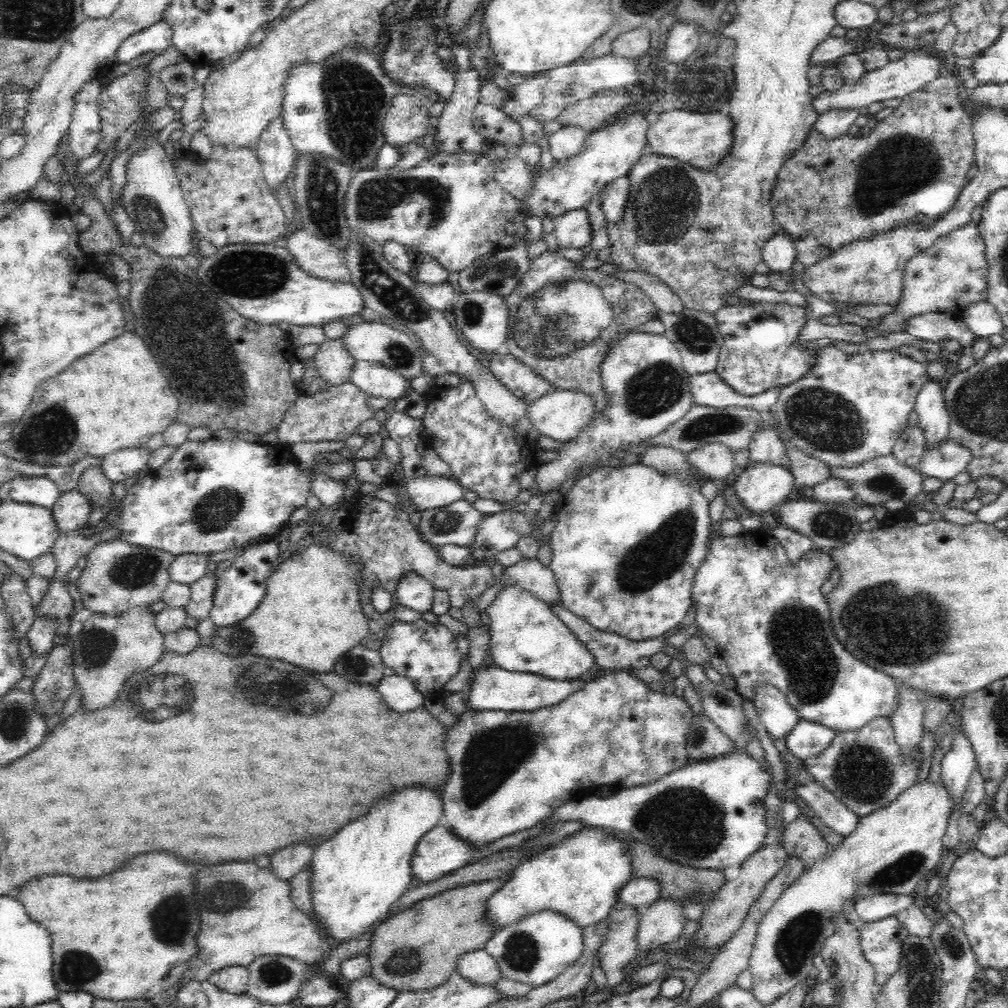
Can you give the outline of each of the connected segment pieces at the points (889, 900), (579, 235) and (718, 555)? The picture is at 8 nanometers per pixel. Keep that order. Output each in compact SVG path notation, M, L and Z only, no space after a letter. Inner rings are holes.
M878 893L876 896L855 900L855 910L861 923L872 923L895 916L900 910L907 910L914 904L913 895L896 895L895 893Z
M577 209L566 212L553 220L553 235L562 248L581 249L590 242L590 223L587 210Z
M764 530L744 531L739 535L721 535L716 540L711 540L710 552L706 554L700 568L697 568L691 590L691 599L694 602L694 608L696 608L695 624L702 630L704 635L714 640L718 655L727 661L733 679L736 681L735 689L738 689L738 694L752 699L752 696L758 691L760 683L770 684L786 695L788 704L791 704L792 708L795 708L795 711L800 715L800 719L823 724L828 728L835 729L836 733L855 731L876 717L888 717L890 719L899 705L900 687L896 685L896 680L889 674L872 668L872 665L864 664L863 661L854 658L850 652L846 652L842 648L842 644L836 640L836 636L834 636L834 632L830 628L830 616L828 616L825 589L827 587L827 576L835 569L835 561L828 554L823 554L821 550L817 549L805 553L798 560L792 560L786 553L786 550L773 538L772 534Z

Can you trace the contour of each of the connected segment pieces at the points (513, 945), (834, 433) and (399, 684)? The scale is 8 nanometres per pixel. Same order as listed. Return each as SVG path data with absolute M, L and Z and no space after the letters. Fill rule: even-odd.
M542 909L504 929L494 930L484 950L494 958L500 970L500 978L509 978L534 988L548 984L579 960L583 952L583 930L563 914Z
M830 344L818 351L816 364L806 375L796 380L795 383L787 384L786 387L781 389L778 401L771 409L776 413L777 423L780 426L778 431L784 440L788 440L793 447L798 448L804 455L817 458L825 462L828 467L856 467L861 462L866 462L866 460L891 455L891 451L894 449L898 438L907 430L908 417L911 412L915 411L918 392L925 385L925 382L932 380L935 380L935 378L928 374L924 363L922 364L908 356L900 355L895 349L884 351L865 351L859 349L857 353L850 354Z
M383 676L376 690L381 694L382 700L396 712L407 713L424 707L424 701L426 700L426 696L418 692L406 677Z

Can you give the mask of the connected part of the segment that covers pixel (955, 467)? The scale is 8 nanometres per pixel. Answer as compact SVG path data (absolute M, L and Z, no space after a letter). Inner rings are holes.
M948 439L936 450L926 450L921 458L919 472L924 477L937 478L943 482L953 480L967 472L972 452Z

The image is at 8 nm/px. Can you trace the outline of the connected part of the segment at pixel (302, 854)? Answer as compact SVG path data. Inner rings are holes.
M294 844L284 850L278 850L270 856L270 868L279 880L290 881L306 865L310 864L312 846L308 844Z

